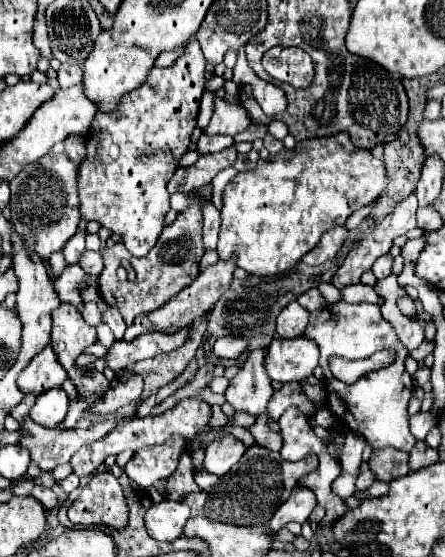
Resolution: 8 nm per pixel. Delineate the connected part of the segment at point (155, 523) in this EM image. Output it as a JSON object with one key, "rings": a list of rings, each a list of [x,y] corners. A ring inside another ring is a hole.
{"rings":[[[163,500],[147,510],[145,528],[155,540],[175,540],[183,534],[187,518],[189,518],[187,504]]]}

